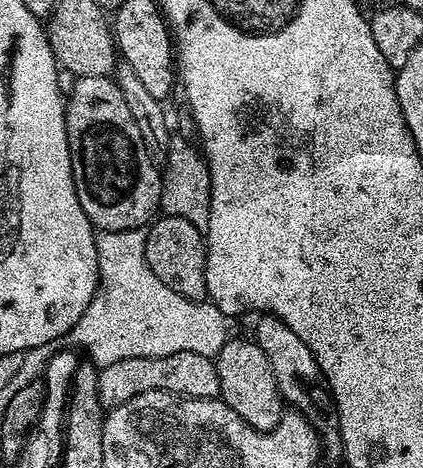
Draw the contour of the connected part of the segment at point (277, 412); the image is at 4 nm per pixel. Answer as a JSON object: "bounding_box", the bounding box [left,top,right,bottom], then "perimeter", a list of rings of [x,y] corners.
{"bounding_box":[214,339,286,433],"perimeter":[[[230,339],[220,348],[214,360],[220,380],[219,400],[225,401],[231,409],[238,411],[241,419],[258,431],[271,433],[274,427],[278,427],[286,412],[286,402],[274,379],[274,371],[270,371],[270,359],[262,355],[262,347],[258,347],[252,339]]]}

